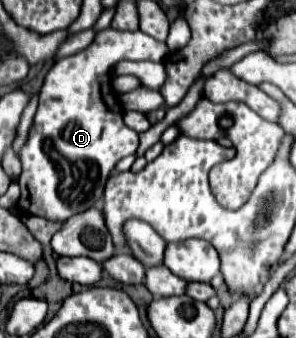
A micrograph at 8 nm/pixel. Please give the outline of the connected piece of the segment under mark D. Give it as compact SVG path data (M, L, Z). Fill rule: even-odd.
M104 29L98 31L90 47L52 65L38 93L34 125L20 153L22 175L18 185L22 195L18 207L22 211L50 221L66 221L74 213L90 209L102 197L114 165L138 149L138 133L124 125L124 109L110 87L110 69L122 59L164 61L166 55L166 43L142 31L122 33Z

